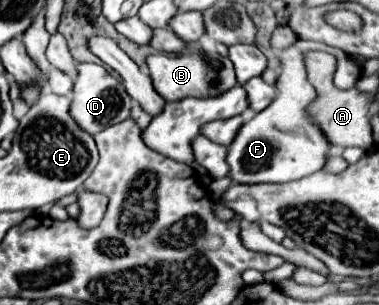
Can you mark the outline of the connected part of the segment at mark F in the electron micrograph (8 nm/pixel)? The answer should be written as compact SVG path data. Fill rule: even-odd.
M295 42L293 46L281 50L279 52L281 70L275 82L275 88L277 88L275 100L265 110L257 112L253 120L245 122L229 146L227 162L229 162L229 176L233 182L241 182L241 184L291 182L325 168L331 144L327 136L323 134L323 130L315 124L315 120L311 120L311 114L307 112L311 102L317 98L317 92L307 80L305 64L303 60L299 60L299 48L321 48L333 54L337 58L333 84L341 90L353 88L363 74L363 68L353 56L321 42Z

